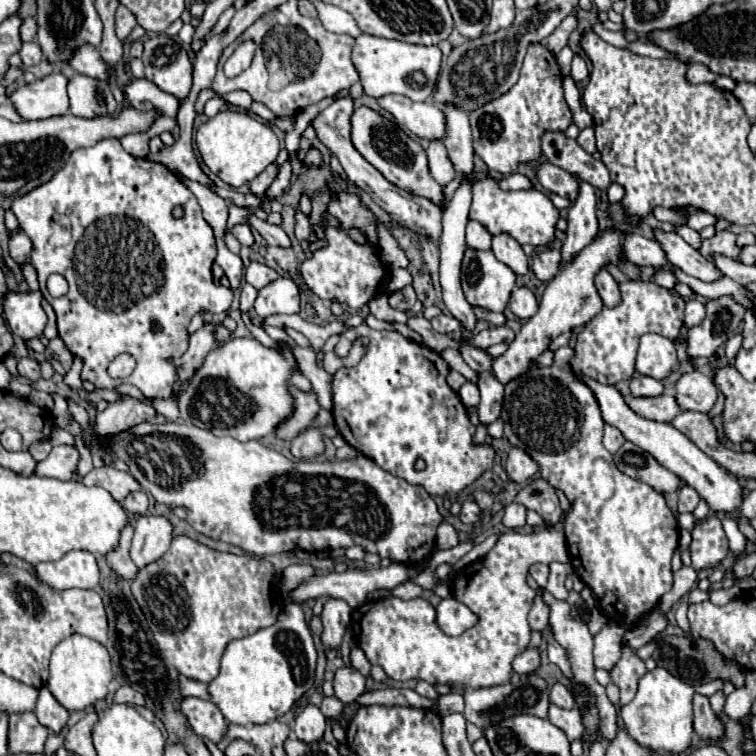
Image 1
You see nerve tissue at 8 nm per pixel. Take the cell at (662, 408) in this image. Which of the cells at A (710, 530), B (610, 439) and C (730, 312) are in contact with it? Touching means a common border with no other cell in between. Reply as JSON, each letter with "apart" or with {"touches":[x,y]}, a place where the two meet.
{"A":"apart","B":"apart","C":"apart"}

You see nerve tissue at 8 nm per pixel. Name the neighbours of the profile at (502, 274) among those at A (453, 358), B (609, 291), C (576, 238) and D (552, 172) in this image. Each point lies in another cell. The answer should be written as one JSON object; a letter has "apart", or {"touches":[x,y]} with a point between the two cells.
{"A":"apart","B":"apart","C":"apart","D":"apart"}

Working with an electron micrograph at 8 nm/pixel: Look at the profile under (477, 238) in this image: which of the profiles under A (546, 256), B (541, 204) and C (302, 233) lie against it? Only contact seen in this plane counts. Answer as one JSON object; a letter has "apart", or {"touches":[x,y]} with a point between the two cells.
{"A":"apart","B":{"touches":[483,226]},"C":"apart"}

